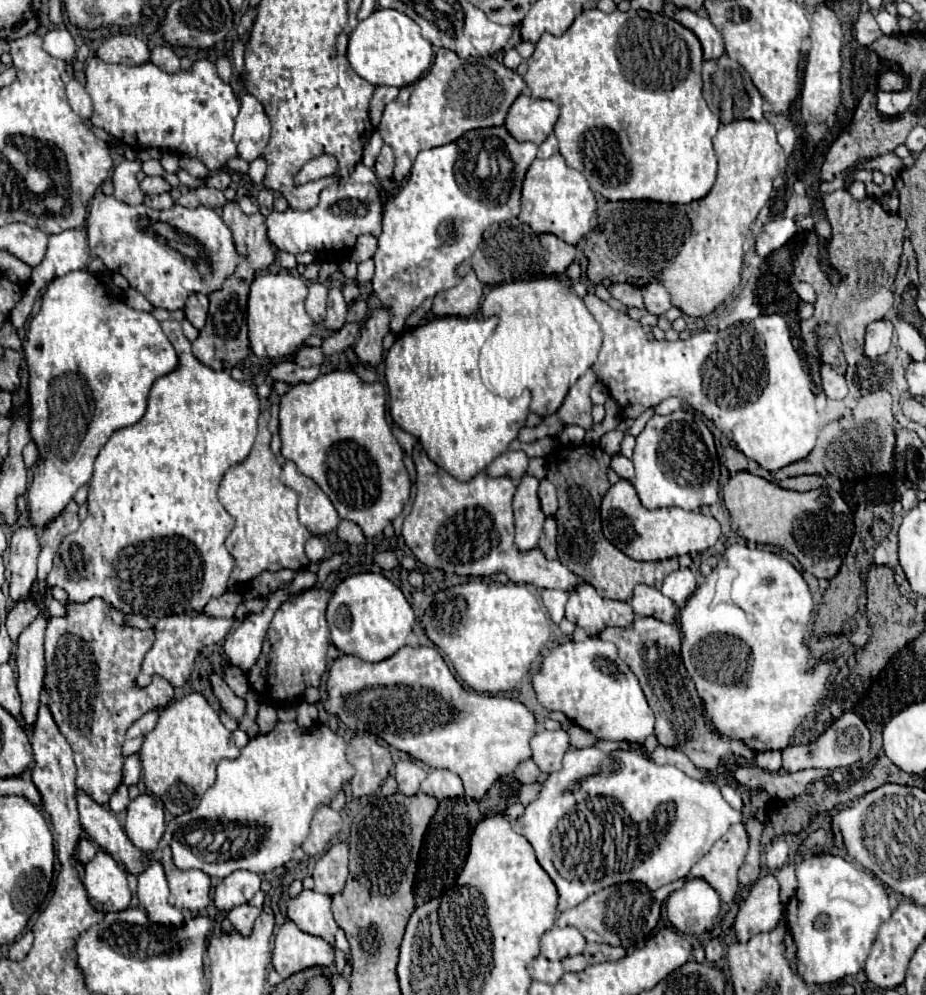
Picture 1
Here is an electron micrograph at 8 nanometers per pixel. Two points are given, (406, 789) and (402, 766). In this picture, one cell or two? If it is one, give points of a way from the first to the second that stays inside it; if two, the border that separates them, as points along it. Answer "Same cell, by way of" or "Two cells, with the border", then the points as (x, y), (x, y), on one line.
Same cell, by way of (410, 778)

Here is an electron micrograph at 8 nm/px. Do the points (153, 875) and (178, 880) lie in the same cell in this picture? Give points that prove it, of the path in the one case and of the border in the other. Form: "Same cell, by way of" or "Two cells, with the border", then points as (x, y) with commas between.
Two cells, with the border (159, 858), (165, 870), (169, 886), (170, 895), (168, 900), (172, 906), (184, 910), (187, 914)

